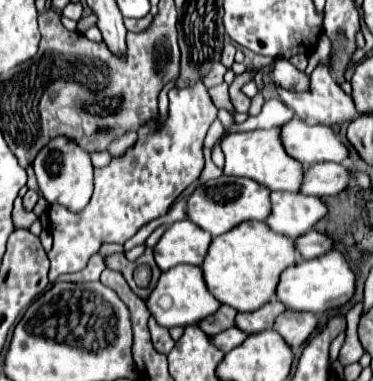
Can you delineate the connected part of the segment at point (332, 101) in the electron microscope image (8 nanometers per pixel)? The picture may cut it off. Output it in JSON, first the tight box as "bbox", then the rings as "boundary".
{"bbox":[275,64,357,124],"boundary":[[[327,64],[317,66],[317,78],[311,80],[311,92],[289,92],[279,84],[275,84],[275,90],[283,104],[311,124],[347,124],[357,116],[351,96],[337,86]]]}

